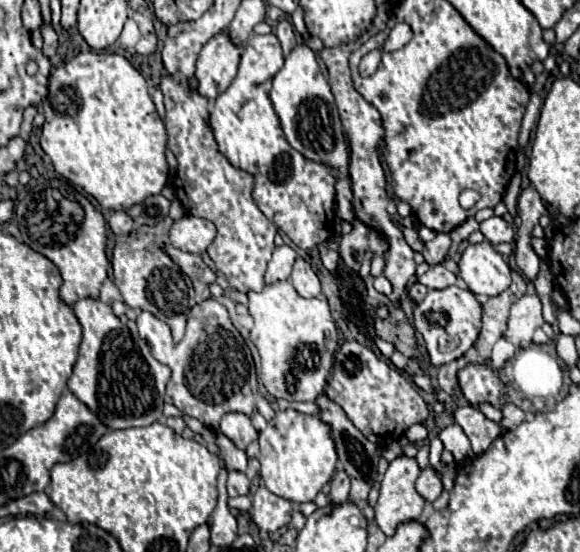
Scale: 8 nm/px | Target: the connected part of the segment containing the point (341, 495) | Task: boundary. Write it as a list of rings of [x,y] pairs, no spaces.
[[[343,467],[337,469],[333,481],[331,481],[331,493],[329,493],[329,499],[333,503],[341,503],[349,497],[349,475],[345,473]]]

